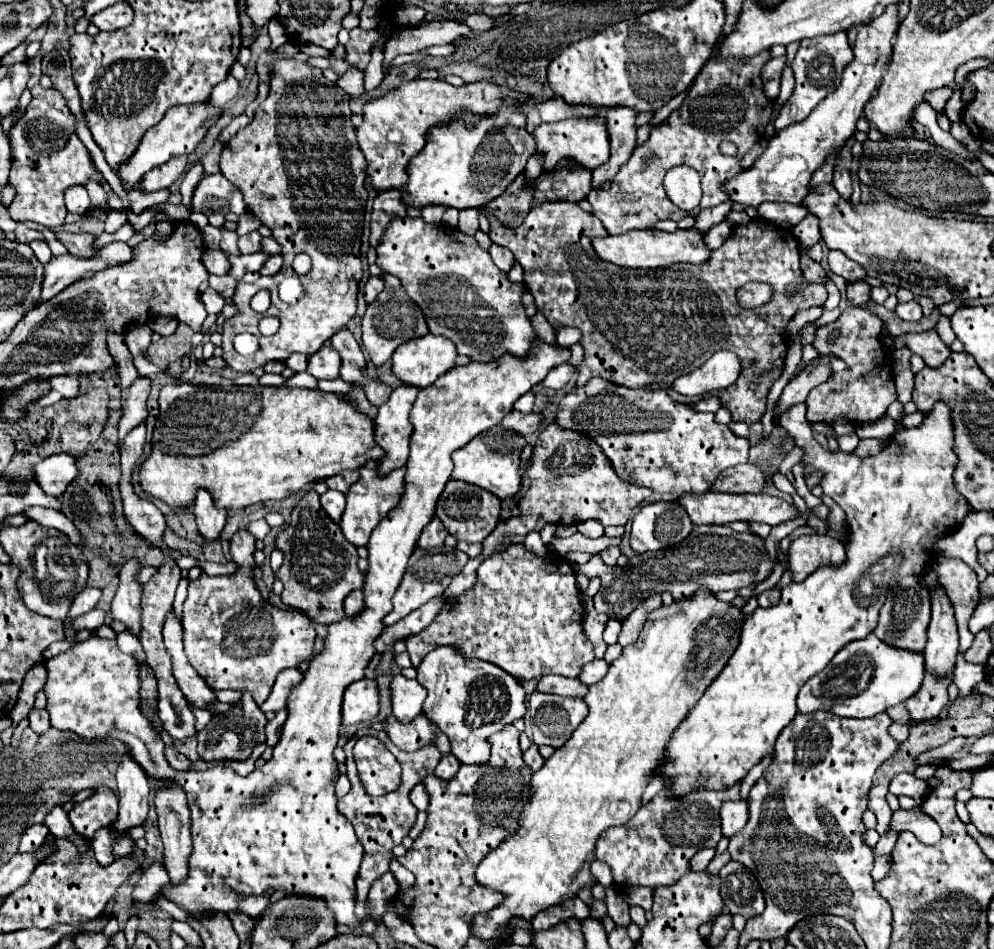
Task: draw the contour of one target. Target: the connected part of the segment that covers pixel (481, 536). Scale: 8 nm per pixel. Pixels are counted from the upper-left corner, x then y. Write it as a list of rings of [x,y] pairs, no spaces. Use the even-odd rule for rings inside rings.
[[[448,481],[446,489],[442,491],[438,505],[436,505],[436,517],[444,523],[444,527],[448,529],[448,533],[452,533],[456,539],[462,541],[484,541],[496,527],[498,519],[500,519],[500,499],[492,493],[488,493],[482,487],[470,485],[466,481]]]

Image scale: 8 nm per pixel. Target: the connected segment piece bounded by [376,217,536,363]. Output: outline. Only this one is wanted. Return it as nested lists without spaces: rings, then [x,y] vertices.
[[[398,217],[388,225],[376,253],[376,265],[398,277],[410,299],[424,311],[430,333],[454,341],[458,355],[468,355],[478,363],[502,353],[528,357],[536,331],[520,303],[524,285],[508,281],[474,237],[458,229],[444,229],[444,225],[428,225],[420,217]]]

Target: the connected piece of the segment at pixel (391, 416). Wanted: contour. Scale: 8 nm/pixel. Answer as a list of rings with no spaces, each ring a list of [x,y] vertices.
[[[400,385],[392,391],[388,403],[378,409],[378,417],[374,421],[374,435],[376,443],[384,449],[382,459],[376,463],[380,475],[388,475],[394,469],[406,465],[408,439],[412,435],[408,413],[416,401],[416,395],[418,389],[410,385]]]

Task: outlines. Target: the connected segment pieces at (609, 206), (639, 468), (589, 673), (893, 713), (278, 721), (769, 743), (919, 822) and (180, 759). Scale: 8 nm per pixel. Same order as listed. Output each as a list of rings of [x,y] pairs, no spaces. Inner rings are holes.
[[[766,51],[762,57],[750,57],[750,61],[706,61],[680,109],[672,111],[666,123],[650,131],[650,139],[634,151],[626,165],[622,165],[612,187],[608,191],[592,191],[586,197],[594,207],[594,215],[604,223],[610,235],[622,235],[630,229],[648,229],[660,219],[680,221],[688,215],[678,209],[662,189],[664,173],[676,165],[688,165],[700,173],[702,198],[698,211],[728,201],[728,195],[720,193],[720,185],[742,171],[740,159],[754,141],[760,139],[772,111],[772,103],[764,95],[760,77],[768,59],[770,53]],[[722,141],[732,141],[736,145],[734,157],[720,153]]]
[[[572,389],[560,401],[556,423],[564,429],[580,431],[582,435],[594,439],[606,457],[612,461],[616,475],[622,481],[648,487],[656,493],[704,493],[712,487],[714,479],[728,467],[738,463],[748,463],[748,439],[736,437],[728,425],[720,425],[714,421],[714,413],[700,413],[690,409],[684,403],[676,403],[668,397],[666,391],[648,391],[648,389],[626,389],[616,395],[600,395],[590,403],[580,403],[582,389]]]
[[[595,659],[582,668],[578,678],[587,685],[597,683],[606,675],[608,667],[609,664],[604,659]]]
[[[902,703],[902,705],[896,705],[896,707],[890,707],[886,713],[892,717],[892,721],[902,723],[902,725],[908,725],[908,723],[912,721],[912,719],[910,719],[910,713],[908,713],[908,709],[906,709],[904,703]]]
[[[278,711],[276,717],[272,721],[268,721],[268,725],[266,725],[266,745],[268,747],[274,747],[278,743],[284,721],[286,721],[286,711]]]
[[[942,401],[934,405],[934,411],[924,415],[924,423],[914,429],[904,429],[892,435],[888,447],[884,447],[874,457],[856,457],[844,451],[826,451],[812,437],[812,429],[806,419],[805,402],[792,405],[779,418],[792,437],[796,447],[804,451],[804,475],[822,473],[820,487],[824,495],[834,499],[846,513],[850,539],[846,543],[846,563],[840,567],[820,567],[802,583],[790,583],[782,589],[782,599],[778,605],[762,609],[758,607],[754,615],[744,619],[740,645],[722,669],[722,673],[712,681],[710,689],[700,697],[698,705],[690,709],[682,725],[670,735],[664,749],[664,759],[654,773],[670,781],[668,797],[684,797],[696,791],[698,785],[704,789],[728,789],[742,781],[748,771],[758,765],[764,757],[774,753],[774,743],[782,729],[796,715],[796,695],[800,687],[820,673],[832,657],[850,641],[864,639],[874,631],[878,623],[878,611],[884,605],[886,587],[896,585],[898,577],[920,575],[924,565],[934,561],[934,543],[940,535],[956,529],[962,519],[972,511],[968,501],[954,489],[952,473],[956,469],[958,457],[954,455],[954,427],[950,417],[950,407]]]
[[[916,807],[912,811],[898,809],[892,815],[890,829],[896,831],[896,833],[900,833],[900,831],[912,831],[926,845],[935,845],[942,837],[939,825],[931,817],[924,815],[920,811],[920,807]]]
[[[162,737],[164,743],[166,743],[166,759],[170,763],[172,769],[178,769],[178,771],[190,771],[192,769],[192,761],[184,755],[180,755],[174,745],[172,745],[172,739],[170,737]]]

